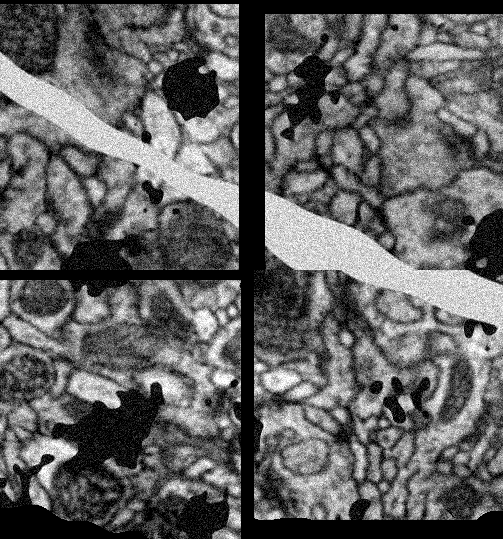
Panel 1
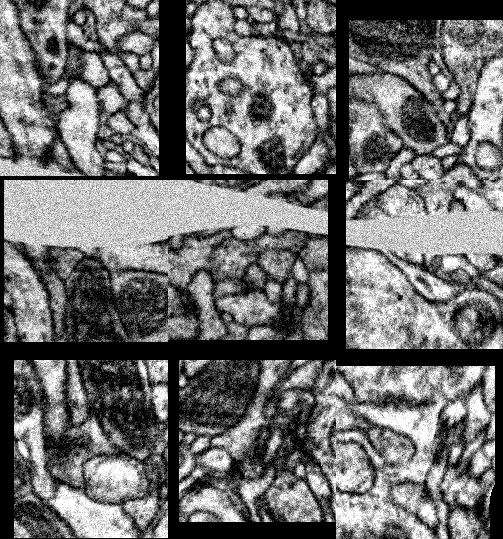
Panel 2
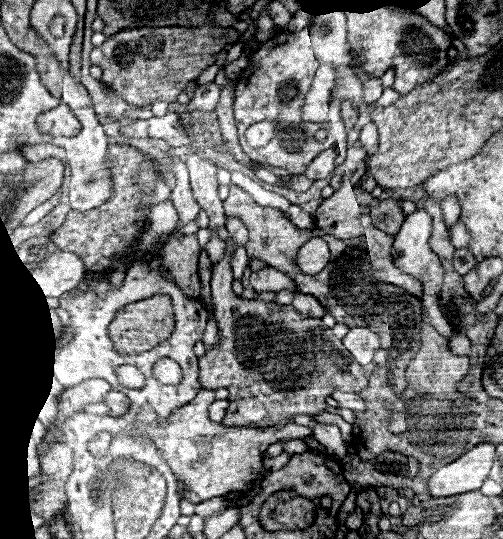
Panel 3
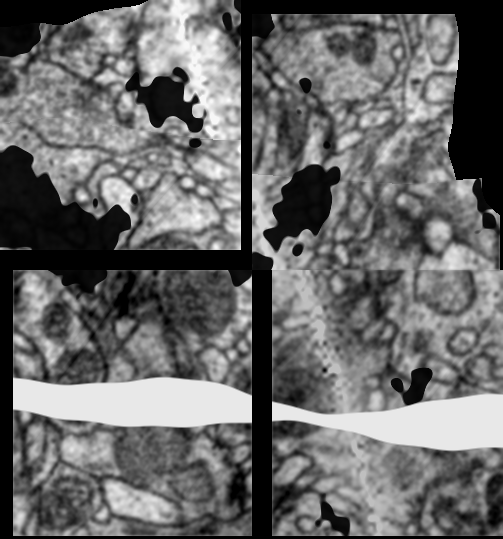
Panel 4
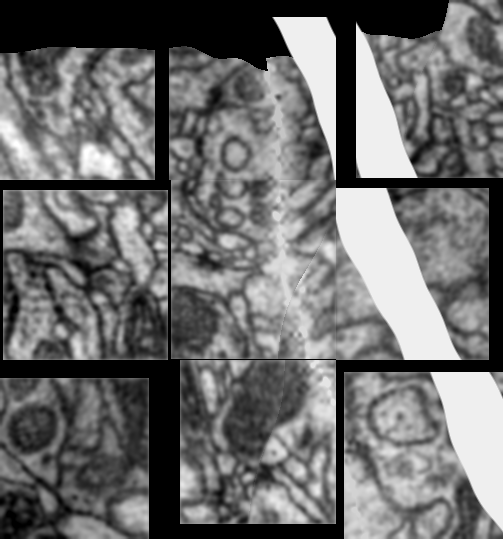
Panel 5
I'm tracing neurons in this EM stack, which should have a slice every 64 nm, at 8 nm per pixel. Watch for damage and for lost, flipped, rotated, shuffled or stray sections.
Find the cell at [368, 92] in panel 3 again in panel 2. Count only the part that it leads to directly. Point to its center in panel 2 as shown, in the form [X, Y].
[135, 43]

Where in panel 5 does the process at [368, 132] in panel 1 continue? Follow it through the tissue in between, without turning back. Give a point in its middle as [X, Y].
[331, 253]

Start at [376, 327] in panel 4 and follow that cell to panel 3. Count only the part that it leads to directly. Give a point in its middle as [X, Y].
[210, 338]

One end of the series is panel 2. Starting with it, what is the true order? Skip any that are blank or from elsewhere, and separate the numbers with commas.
2, 5, 1, 4, 3

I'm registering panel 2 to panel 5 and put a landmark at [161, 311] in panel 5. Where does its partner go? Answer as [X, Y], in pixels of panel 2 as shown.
[111, 290]

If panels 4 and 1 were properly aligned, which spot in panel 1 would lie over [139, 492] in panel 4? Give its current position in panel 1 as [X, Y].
[99, 379]

